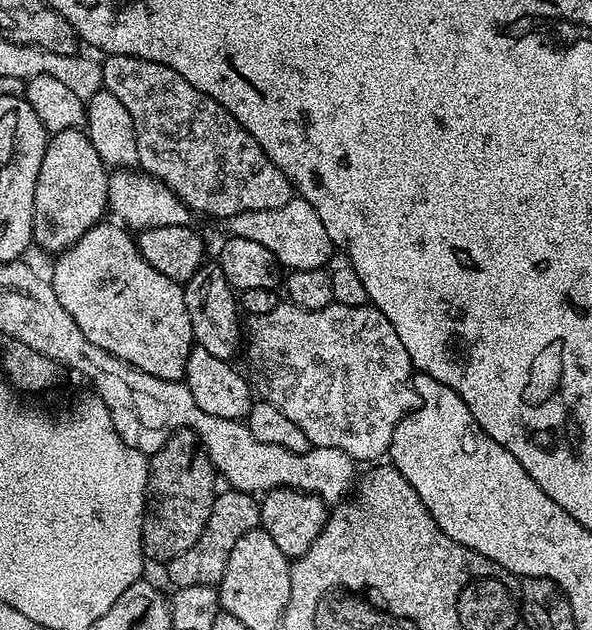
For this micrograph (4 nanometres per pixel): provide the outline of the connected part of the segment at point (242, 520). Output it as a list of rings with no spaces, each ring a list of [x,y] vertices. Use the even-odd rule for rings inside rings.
[[[225,488],[218,493],[217,499],[213,501],[211,516],[207,516],[207,524],[203,528],[203,536],[187,548],[179,556],[170,558],[167,563],[169,578],[174,587],[178,586],[212,586],[220,583],[223,572],[227,568],[227,559],[234,551],[235,544],[245,532],[261,525],[261,504],[254,495]]]

